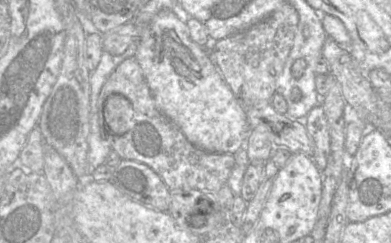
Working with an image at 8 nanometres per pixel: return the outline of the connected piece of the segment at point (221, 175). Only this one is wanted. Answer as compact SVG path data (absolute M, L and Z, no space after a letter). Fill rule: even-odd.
M135 56L128 57L122 61L109 76L101 88L97 100L97 109L100 134L103 139L108 141L112 151L115 151L122 159L136 160L148 165L162 178L171 192L197 189L216 193L227 183L231 170L235 164L234 154L207 152L190 143L182 131L156 107L150 88ZM113 93L124 95L132 103L133 127L123 135L113 134L104 119L103 108L105 101L107 97Z

